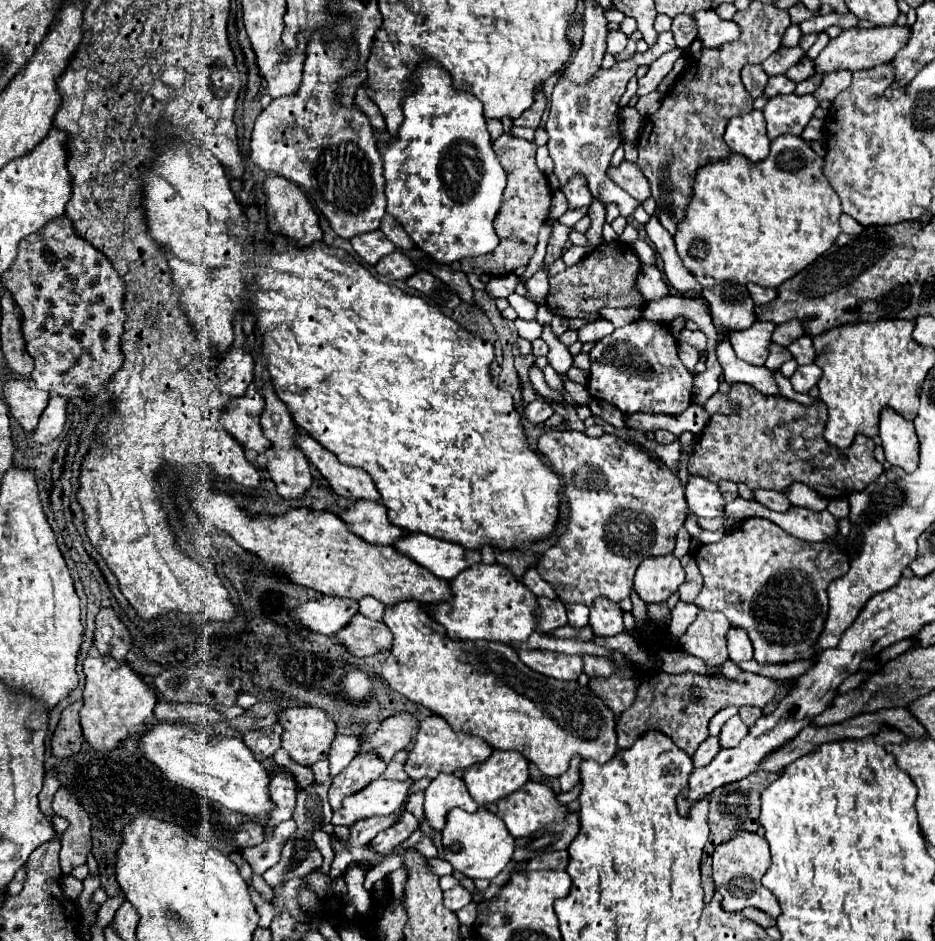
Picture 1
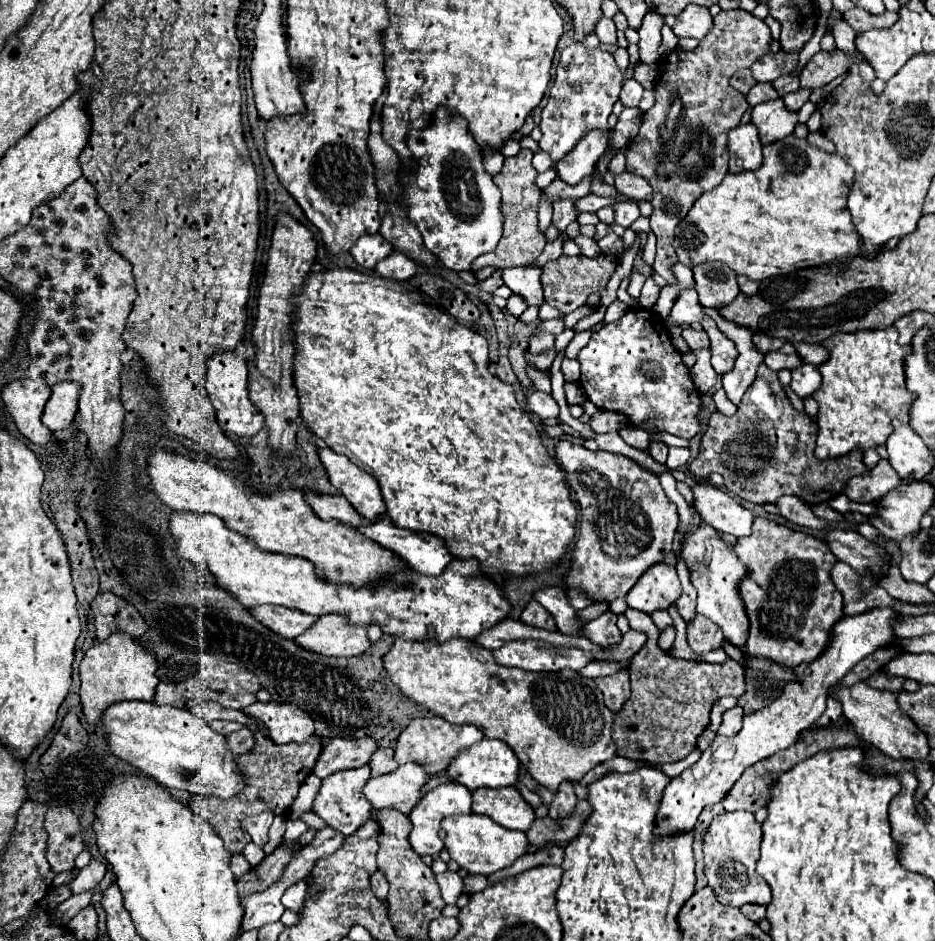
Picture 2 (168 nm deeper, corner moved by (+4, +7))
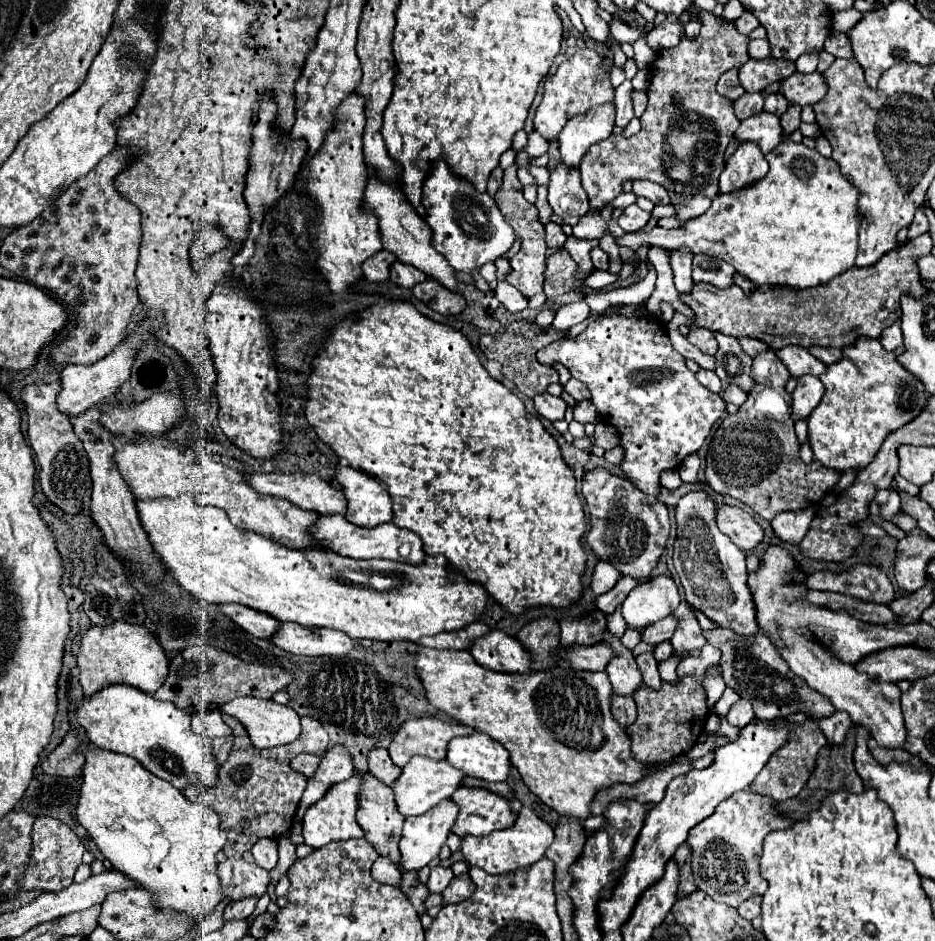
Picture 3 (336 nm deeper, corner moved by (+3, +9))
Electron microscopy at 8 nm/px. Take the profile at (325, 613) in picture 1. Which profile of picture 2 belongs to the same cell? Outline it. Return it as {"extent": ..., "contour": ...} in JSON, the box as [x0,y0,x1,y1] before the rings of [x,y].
{"extent":[248,605,316,639],"contour":[[[278,605],[248,607],[248,613],[264,627],[268,627],[270,631],[274,631],[284,639],[294,639],[296,633],[308,629],[308,625],[312,625],[312,621],[316,619],[316,617],[308,617],[306,613],[296,613],[294,609],[282,609]]]}

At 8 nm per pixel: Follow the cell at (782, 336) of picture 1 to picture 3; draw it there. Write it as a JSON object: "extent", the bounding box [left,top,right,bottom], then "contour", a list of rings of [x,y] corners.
{"extent":[739,337,771,357],"contour":[[[741,337],[741,339],[739,339],[739,343],[741,343],[743,351],[745,351],[749,357],[755,357],[755,355],[759,355],[761,351],[767,351],[767,349],[771,349],[769,345],[761,343],[759,339],[751,339],[751,337]]]}

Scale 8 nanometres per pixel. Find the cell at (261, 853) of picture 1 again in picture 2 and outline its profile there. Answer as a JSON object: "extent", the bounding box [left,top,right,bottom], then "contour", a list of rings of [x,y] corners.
{"extent":[244,843,264,867],"contour":[[[248,843],[246,849],[244,849],[244,857],[246,857],[246,861],[248,861],[252,867],[256,867],[256,865],[264,859],[264,851],[262,851],[262,847],[258,847],[258,845],[254,845],[254,843]]]}

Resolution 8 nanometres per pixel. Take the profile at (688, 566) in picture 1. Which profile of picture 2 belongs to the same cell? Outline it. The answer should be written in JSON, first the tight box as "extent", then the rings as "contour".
{"extent":[676,559,696,623],"contour":[[[682,559],[678,561],[676,569],[678,569],[678,577],[680,577],[680,581],[682,581],[682,591],[684,591],[682,597],[680,597],[678,603],[676,603],[676,609],[678,609],[680,617],[682,617],[686,623],[690,623],[690,621],[696,617],[696,589],[694,589],[694,585],[690,583],[690,573],[688,573],[688,569],[686,569],[686,565],[684,565]]]}

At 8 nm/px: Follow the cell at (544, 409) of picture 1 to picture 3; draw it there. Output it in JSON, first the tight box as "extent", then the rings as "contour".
{"extent":[533,393,567,421],"contour":[[[539,393],[537,397],[533,397],[533,403],[535,403],[535,411],[549,421],[563,419],[563,413],[567,407],[561,397],[553,397],[549,393]]]}

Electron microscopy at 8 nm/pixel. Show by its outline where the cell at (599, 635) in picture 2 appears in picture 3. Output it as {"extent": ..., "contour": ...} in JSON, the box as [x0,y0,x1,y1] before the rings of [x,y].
{"extent":[603,629,641,695],"contour":[[[605,629],[603,633],[603,643],[609,643],[609,647],[613,647],[613,659],[605,669],[609,673],[613,691],[619,695],[631,695],[641,685],[641,673],[635,665],[635,657],[631,649],[627,649],[619,641],[619,637],[615,637],[609,629]]]}

